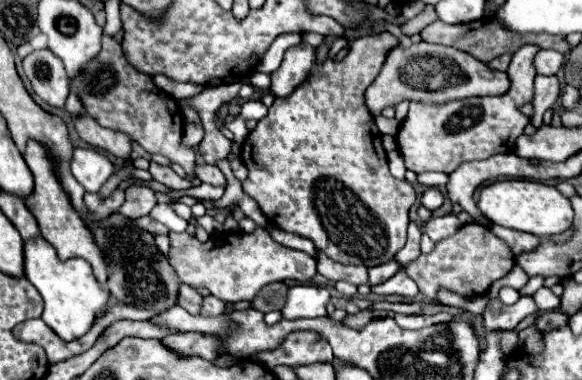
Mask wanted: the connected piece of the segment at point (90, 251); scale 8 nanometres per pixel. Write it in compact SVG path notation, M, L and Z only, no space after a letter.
M28 139L26 151L24 151L24 159L26 159L26 163L28 163L28 167L30 167L32 175L34 175L34 191L24 201L26 201L26 207L32 211L32 215L38 221L40 235L44 239L48 239L56 247L60 259L70 259L70 257L86 259L92 265L92 269L94 269L96 281L100 285L104 285L106 279L108 279L106 263L100 257L100 249L98 249L98 245L94 241L94 235L90 233L90 229L82 221L82 217L74 209L68 193L60 185L56 169L54 169L54 163L52 163L52 155L48 153L48 149L44 149L44 145L40 145L40 141Z

